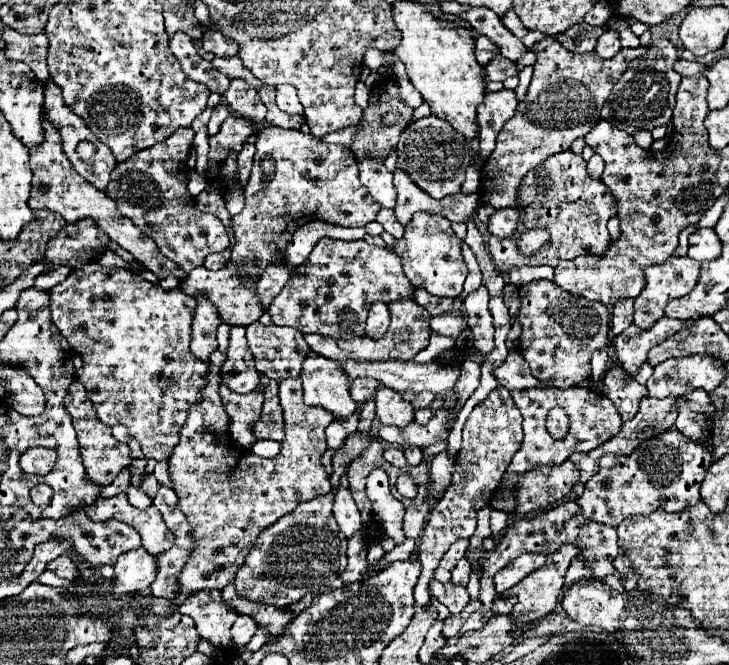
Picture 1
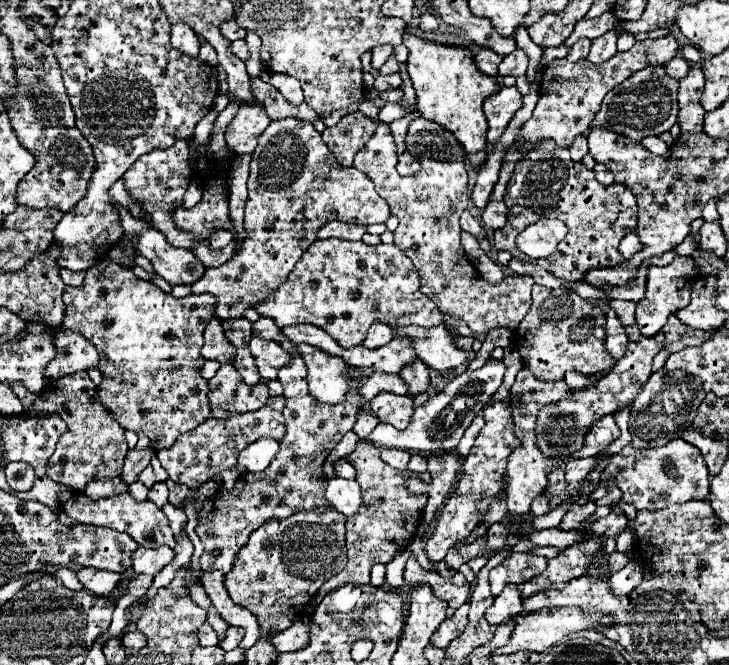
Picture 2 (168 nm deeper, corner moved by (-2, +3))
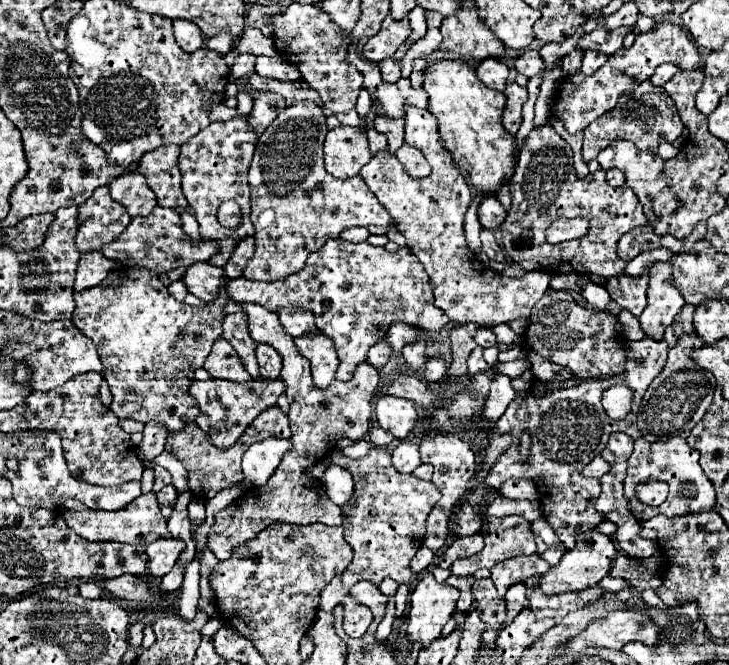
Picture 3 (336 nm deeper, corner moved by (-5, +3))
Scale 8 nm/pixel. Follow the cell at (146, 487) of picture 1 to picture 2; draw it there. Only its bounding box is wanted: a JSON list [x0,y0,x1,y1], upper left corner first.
[148,483,168,509]

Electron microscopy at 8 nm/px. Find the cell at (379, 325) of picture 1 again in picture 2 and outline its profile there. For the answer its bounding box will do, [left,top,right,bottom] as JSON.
[364,323,394,349]

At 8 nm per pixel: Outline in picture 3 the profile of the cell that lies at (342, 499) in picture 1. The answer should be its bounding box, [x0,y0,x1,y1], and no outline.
[321,465,355,507]

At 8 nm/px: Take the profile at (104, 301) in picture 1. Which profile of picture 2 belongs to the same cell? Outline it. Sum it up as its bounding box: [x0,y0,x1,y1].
[62,261,216,451]

